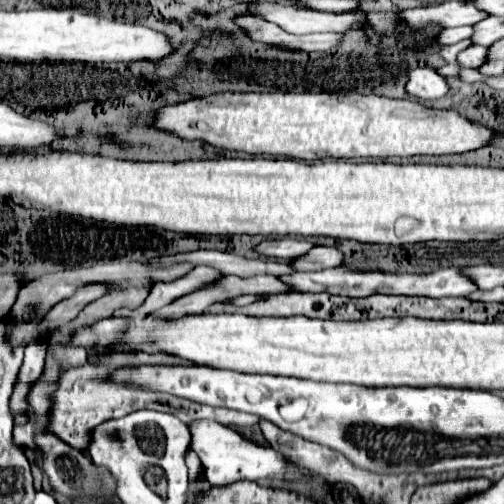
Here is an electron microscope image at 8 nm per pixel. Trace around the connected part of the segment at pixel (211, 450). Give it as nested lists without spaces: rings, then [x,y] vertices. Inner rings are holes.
[[[196,419],[188,423],[190,431],[190,449],[200,457],[204,465],[204,473],[210,481],[210,485],[228,485],[234,481],[260,481],[260,479],[288,479],[294,481],[300,477],[294,463],[286,461],[278,451],[272,447],[260,447],[242,435],[238,435],[234,429],[224,427],[210,419]]]

